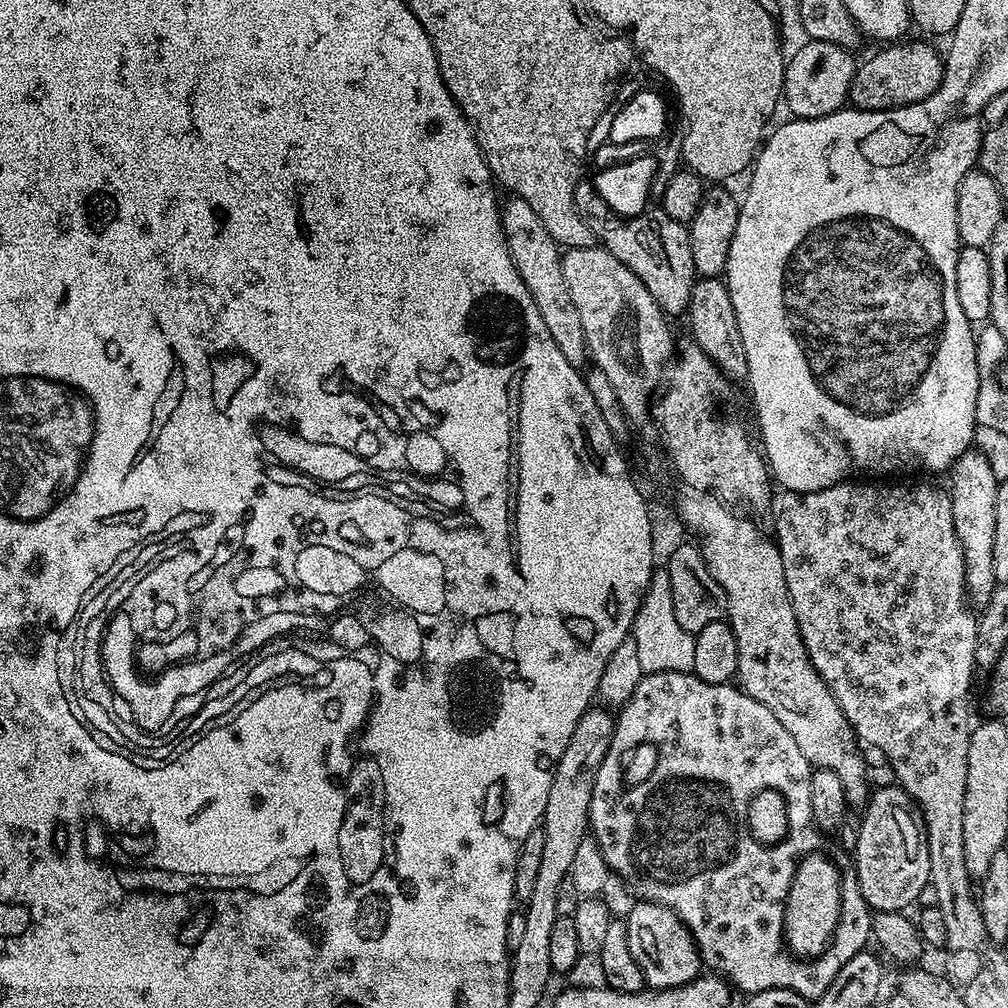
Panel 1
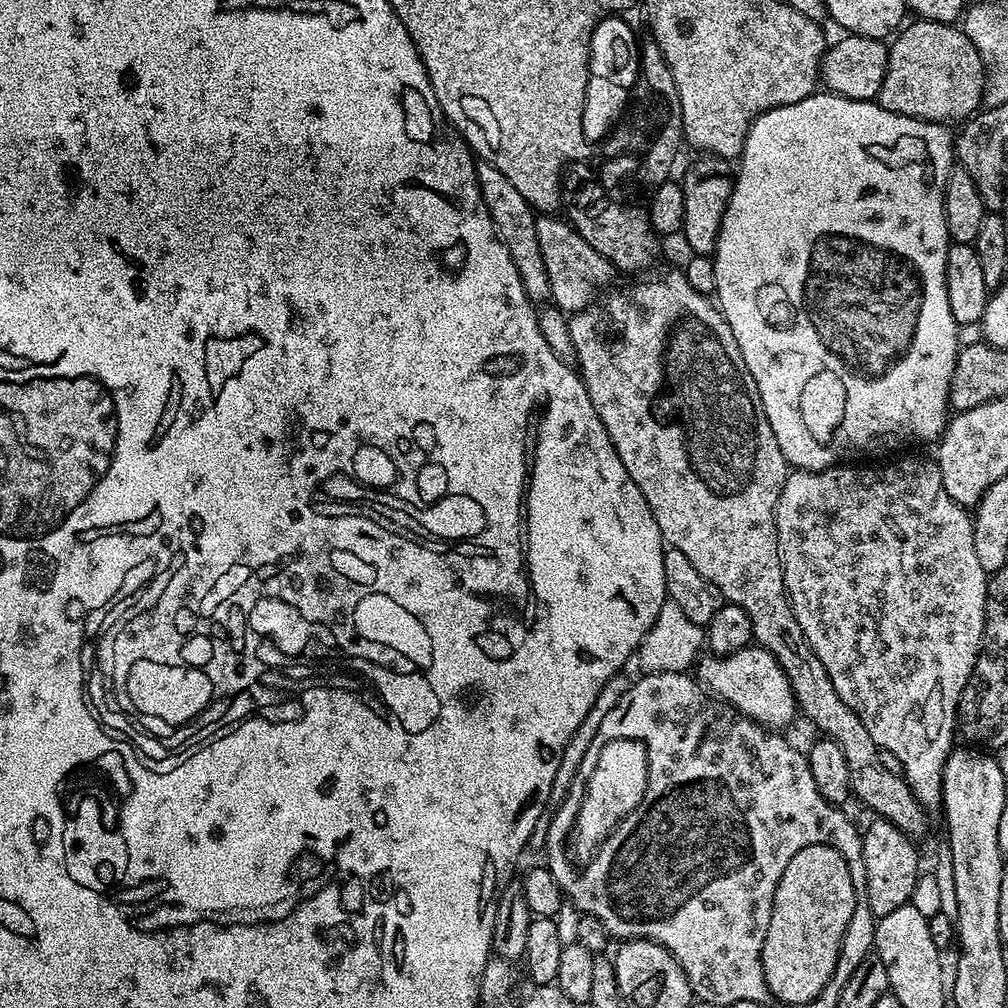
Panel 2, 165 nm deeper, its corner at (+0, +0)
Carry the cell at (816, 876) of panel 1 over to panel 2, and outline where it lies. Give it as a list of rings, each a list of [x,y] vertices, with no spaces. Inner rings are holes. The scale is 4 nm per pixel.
[[[825,844],[803,847],[794,854],[779,879],[775,898],[772,900],[770,926],[763,942],[763,974],[768,991],[786,1003],[794,1006],[806,1006],[816,999],[826,982],[836,972],[837,958],[840,957],[841,943],[844,940],[846,926],[853,917],[856,905],[856,891],[849,867],[845,859],[834,847]]]

